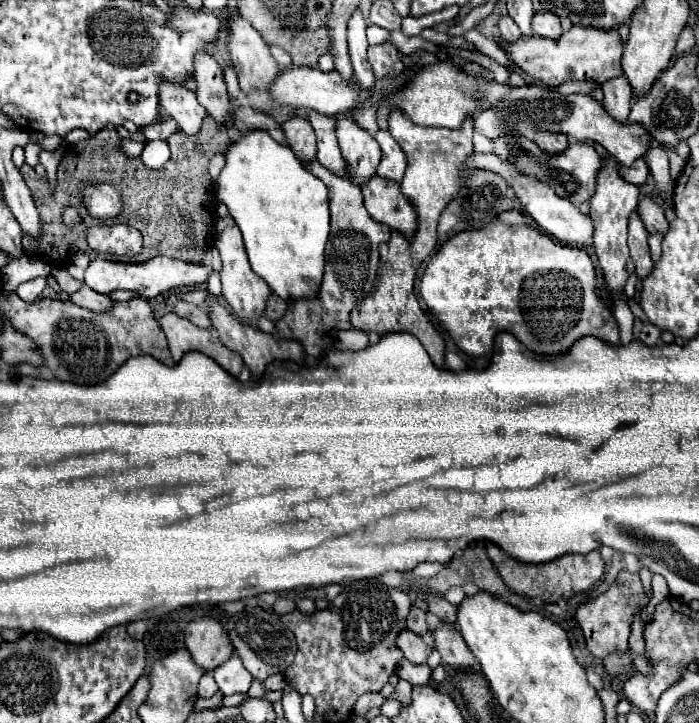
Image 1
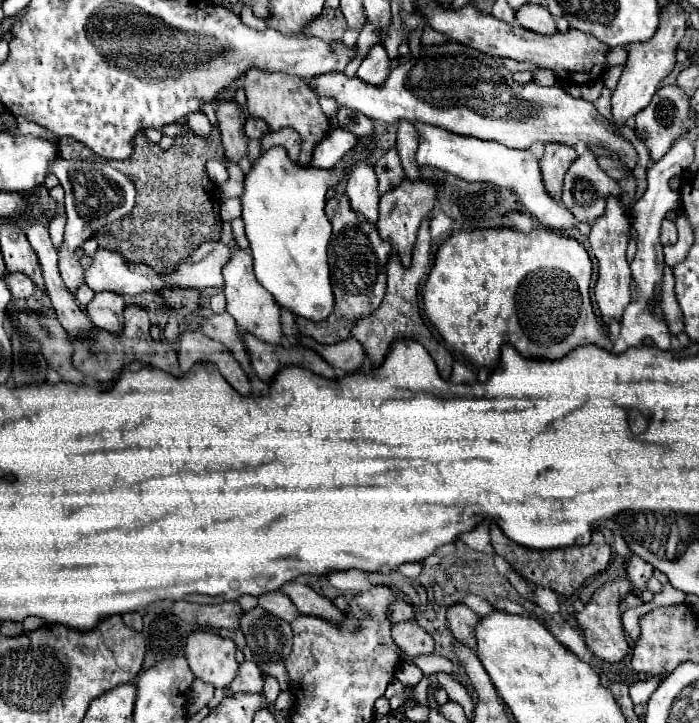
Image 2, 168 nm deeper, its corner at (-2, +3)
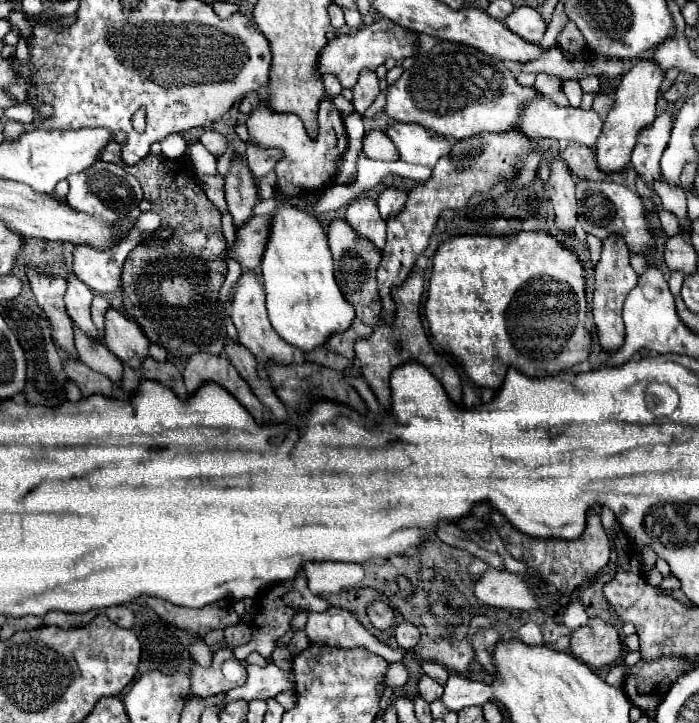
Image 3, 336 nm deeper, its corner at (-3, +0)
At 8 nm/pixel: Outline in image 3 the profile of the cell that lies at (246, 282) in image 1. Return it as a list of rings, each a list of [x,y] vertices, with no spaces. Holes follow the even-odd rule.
[[[244,271],[238,281],[236,281],[236,291],[234,291],[234,301],[230,305],[230,317],[236,325],[238,331],[238,341],[248,347],[254,357],[258,359],[260,367],[266,367],[266,361],[272,359],[276,363],[292,363],[292,353],[294,347],[290,343],[286,343],[270,325],[268,313],[266,313],[266,305],[264,305],[264,287],[260,283],[260,277],[252,271]]]

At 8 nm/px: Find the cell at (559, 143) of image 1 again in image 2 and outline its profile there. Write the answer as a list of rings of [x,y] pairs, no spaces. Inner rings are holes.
[[[545,144],[545,156],[541,158],[541,176],[545,190],[551,198],[561,202],[561,186],[563,186],[563,176],[565,170],[575,162],[577,152],[571,146],[565,144]]]

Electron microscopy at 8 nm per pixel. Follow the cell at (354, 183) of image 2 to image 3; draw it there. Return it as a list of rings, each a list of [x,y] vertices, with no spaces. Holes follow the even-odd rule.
[[[368,195],[354,199],[348,205],[346,221],[352,225],[352,229],[358,235],[374,241],[374,245],[382,249],[382,245],[386,241],[386,221],[380,217],[378,205],[374,199],[370,199]]]

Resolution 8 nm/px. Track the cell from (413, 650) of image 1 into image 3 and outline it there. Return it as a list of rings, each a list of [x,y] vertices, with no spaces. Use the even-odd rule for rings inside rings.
[[[402,621],[402,623],[398,623],[396,629],[394,629],[394,637],[396,637],[396,643],[398,643],[402,649],[410,651],[410,649],[414,649],[414,647],[418,645],[418,641],[420,641],[420,631],[418,631],[416,625],[412,625],[412,623],[408,623],[408,621]]]

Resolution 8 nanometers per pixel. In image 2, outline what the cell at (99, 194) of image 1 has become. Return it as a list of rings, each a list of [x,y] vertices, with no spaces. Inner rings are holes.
[[[57,158],[51,164],[51,172],[59,178],[65,190],[65,210],[67,210],[67,224],[65,224],[65,238],[63,246],[57,250],[59,254],[59,274],[63,278],[65,288],[75,294],[83,286],[83,266],[79,264],[79,256],[75,254],[77,248],[83,246],[95,232],[103,226],[121,220],[127,216],[135,204],[135,186],[133,182],[115,170],[109,162],[87,162],[87,160],[63,160]]]

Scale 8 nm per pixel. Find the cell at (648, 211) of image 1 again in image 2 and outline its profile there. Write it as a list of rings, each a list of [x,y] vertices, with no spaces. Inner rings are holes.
[[[663,220],[663,226],[661,226],[661,242],[663,242],[663,246],[671,246],[671,244],[677,242],[677,228],[675,228],[675,222]]]

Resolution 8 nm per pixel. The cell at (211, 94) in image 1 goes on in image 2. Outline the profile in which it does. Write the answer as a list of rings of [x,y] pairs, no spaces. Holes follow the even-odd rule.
[[[217,100],[217,120],[223,138],[225,158],[229,162],[239,162],[247,154],[247,142],[249,142],[243,130],[245,124],[243,110],[239,108],[237,102]]]

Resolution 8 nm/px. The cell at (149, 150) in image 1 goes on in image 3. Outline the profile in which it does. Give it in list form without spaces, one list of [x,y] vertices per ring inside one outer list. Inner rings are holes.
[[[170,135],[162,141],[162,155],[168,157],[168,159],[178,159],[184,155],[186,151],[186,141],[182,135]]]

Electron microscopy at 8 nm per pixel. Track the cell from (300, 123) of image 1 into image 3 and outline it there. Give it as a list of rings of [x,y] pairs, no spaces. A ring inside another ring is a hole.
[[[248,143],[248,149],[246,149],[246,161],[248,161],[248,167],[254,173],[254,177],[264,177],[266,173],[270,173],[282,157],[284,157],[282,151],[274,149],[274,147],[262,149],[260,145]]]

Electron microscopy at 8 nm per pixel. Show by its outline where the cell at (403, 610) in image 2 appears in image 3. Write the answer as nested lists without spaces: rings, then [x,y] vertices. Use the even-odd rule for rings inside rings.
[[[376,601],[368,607],[368,617],[370,623],[378,629],[378,631],[390,631],[396,623],[396,611],[392,607],[388,607],[384,601]]]

